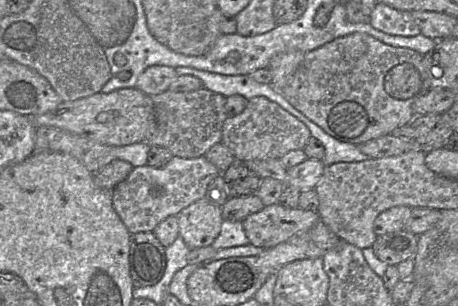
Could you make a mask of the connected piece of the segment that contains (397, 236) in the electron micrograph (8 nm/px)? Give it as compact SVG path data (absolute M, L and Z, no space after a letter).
M402 229L377 235L372 249L382 262L390 266L397 266L409 258L414 258L417 251L417 242L418 236Z

